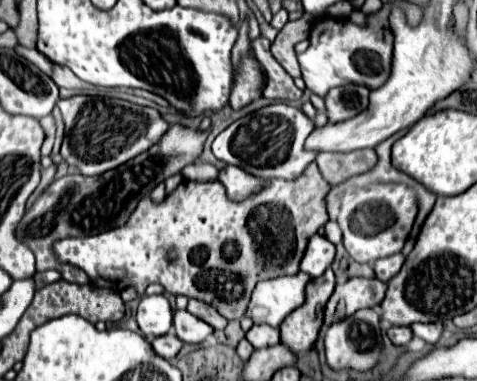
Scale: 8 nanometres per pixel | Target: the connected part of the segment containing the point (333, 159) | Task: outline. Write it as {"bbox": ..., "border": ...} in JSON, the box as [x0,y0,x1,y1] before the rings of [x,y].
{"bbox":[316,149,376,185],"border":[[[356,149],[350,153],[318,153],[316,165],[328,185],[340,185],[340,181],[370,171],[376,165],[376,159],[374,149]]]}

